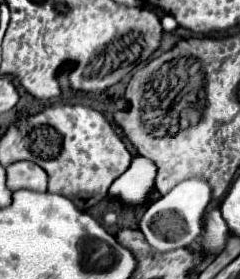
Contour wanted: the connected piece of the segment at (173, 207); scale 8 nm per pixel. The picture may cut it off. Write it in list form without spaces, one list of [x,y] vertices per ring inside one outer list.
[[[191,178],[191,180],[183,180],[171,192],[167,192],[157,202],[153,202],[139,220],[139,228],[145,234],[153,252],[165,254],[189,246],[203,232],[203,216],[209,200],[211,200],[209,184],[205,180]]]

